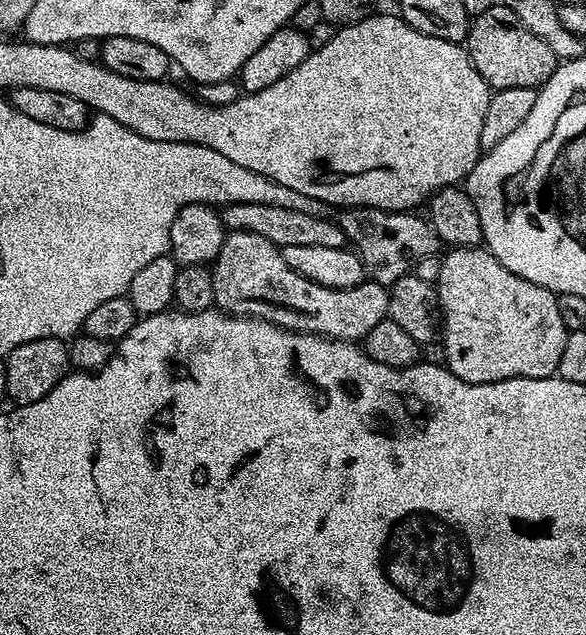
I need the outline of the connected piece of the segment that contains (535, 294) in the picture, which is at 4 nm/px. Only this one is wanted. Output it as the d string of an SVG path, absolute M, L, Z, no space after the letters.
M455 246L441 261L436 286L442 306L446 366L453 375L469 383L557 376L568 332L556 309L555 292L504 269L498 258L481 246Z

